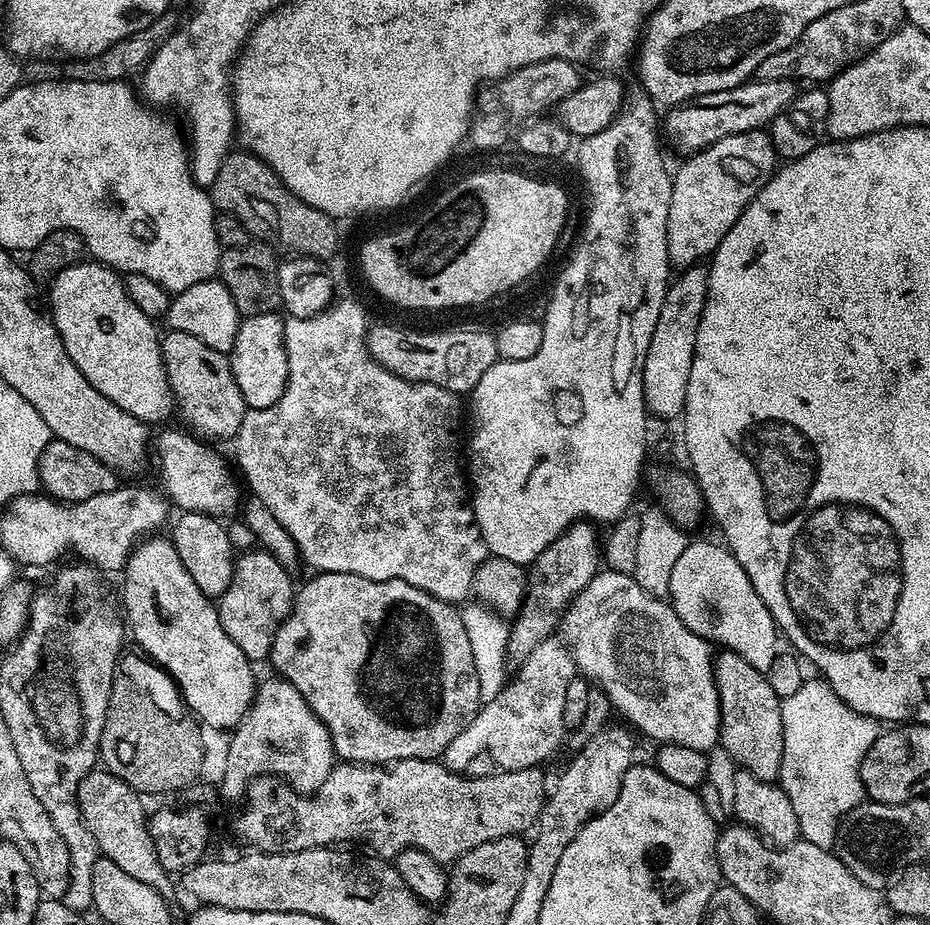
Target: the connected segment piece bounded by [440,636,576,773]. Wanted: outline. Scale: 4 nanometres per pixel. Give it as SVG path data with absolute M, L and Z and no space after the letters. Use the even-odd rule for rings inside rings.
M548 637L516 672L498 697L485 701L465 730L450 742L440 757L444 767L463 773L474 757L488 752L499 769L512 771L537 767L555 752L566 736L563 707L566 689L576 676L572 653L559 637Z

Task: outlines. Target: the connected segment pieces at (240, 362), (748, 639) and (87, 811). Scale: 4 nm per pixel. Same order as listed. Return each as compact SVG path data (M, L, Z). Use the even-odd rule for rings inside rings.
M279 311L243 317L234 338L230 353L234 382L242 390L242 398L249 409L269 408L282 398L286 390L286 342L284 341L285 317Z
M695 539L688 543L671 571L667 599L694 634L746 658L754 670L771 673L782 644L776 623L758 590L754 590L754 582L723 543Z
M95 768L79 783L76 797L86 828L94 837L97 851L121 867L126 874L133 875L138 882L158 890L164 900L175 901L177 896L171 881L173 879L157 862L154 842L148 832L148 814L144 812L141 795L107 769Z

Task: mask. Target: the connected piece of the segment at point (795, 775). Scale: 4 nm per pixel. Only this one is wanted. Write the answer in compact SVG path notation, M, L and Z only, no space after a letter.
M823 678L805 679L802 686L793 696L781 699L782 734L784 749L782 750L782 766L780 767L780 789L790 798L790 806L794 806L794 815L798 817L798 826L803 840L814 846L831 849L836 842L836 831L840 821L859 804L865 803L864 787L860 777L860 767L866 754L880 736L881 725L866 714L858 714L833 690Z

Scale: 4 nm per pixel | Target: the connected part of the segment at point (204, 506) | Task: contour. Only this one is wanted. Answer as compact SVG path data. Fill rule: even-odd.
M164 432L157 440L155 437L154 460L156 456L156 468L160 471L161 482L164 483L163 495L175 507L177 504L180 512L201 512L217 518L225 518L232 511L235 513L238 498L236 500L237 477L233 469L224 465L222 457L214 456L210 449L203 448L208 446L201 443L195 435L184 432Z

